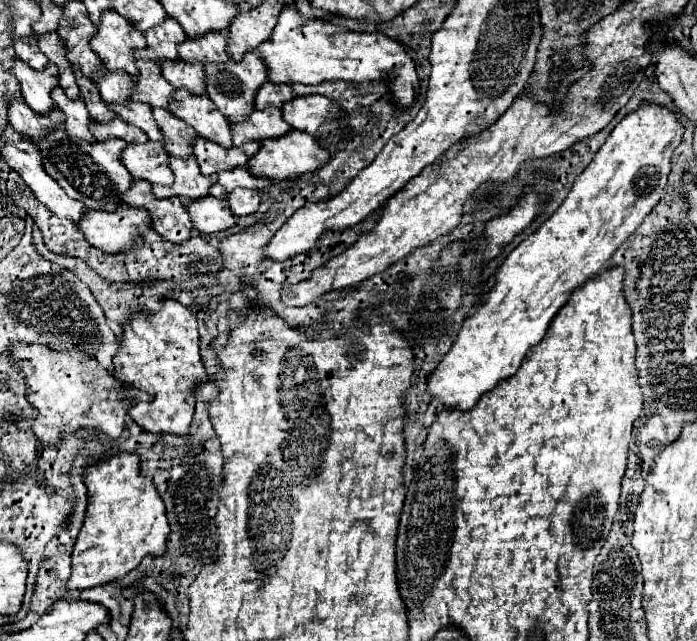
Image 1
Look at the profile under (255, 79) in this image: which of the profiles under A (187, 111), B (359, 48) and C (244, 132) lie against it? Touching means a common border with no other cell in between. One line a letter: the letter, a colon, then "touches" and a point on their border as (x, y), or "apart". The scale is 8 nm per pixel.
A: touches (217, 107)
B: touches (264, 63)
C: touches (245, 119)

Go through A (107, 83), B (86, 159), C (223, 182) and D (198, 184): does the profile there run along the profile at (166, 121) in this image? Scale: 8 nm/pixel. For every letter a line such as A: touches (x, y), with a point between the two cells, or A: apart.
A: apart
B: apart
C: apart
D: touches (180, 156)

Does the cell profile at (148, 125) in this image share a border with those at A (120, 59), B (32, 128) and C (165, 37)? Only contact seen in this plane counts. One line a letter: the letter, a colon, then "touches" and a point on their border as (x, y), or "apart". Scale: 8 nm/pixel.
A: apart
B: apart
C: apart

